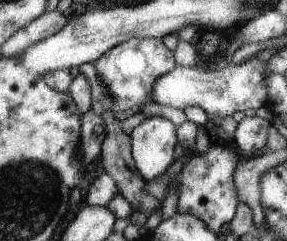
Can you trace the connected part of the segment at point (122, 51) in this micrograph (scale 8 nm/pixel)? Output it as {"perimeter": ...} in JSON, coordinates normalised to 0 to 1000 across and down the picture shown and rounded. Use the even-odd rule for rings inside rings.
{"perimeter":[[[568,158],[443,162],[439,174],[387,199],[328,261],[338,311],[359,332],[380,373],[373,398],[380,456],[401,473],[408,498],[436,498],[467,473],[491,469],[491,440],[537,423],[526,415],[533,340],[568,307],[582,307],[617,274],[606,216],[568,178]]]}

